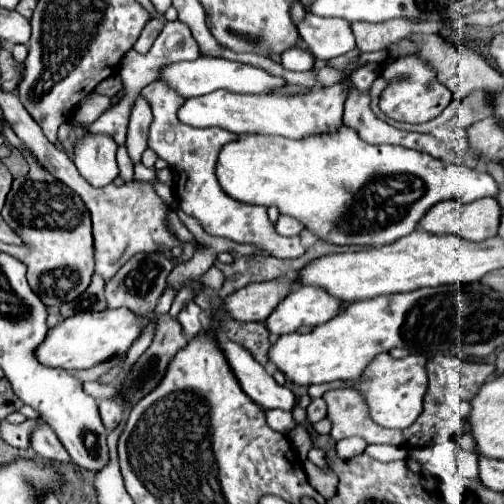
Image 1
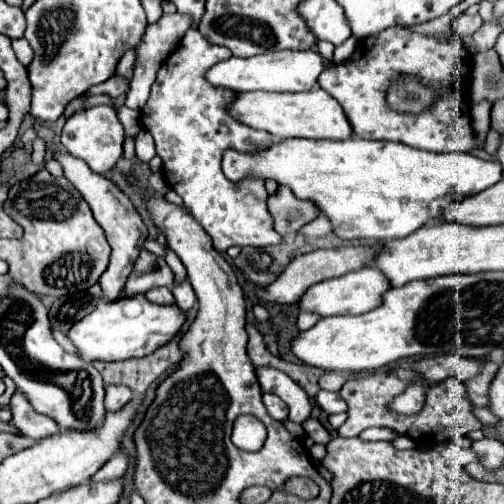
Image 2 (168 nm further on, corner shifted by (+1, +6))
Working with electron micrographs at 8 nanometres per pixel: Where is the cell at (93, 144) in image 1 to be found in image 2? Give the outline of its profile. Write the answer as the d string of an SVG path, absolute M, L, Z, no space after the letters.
M97 105L91 109L85 109L83 113L75 113L73 117L67 119L63 133L61 133L61 143L63 147L83 159L91 171L95 173L107 173L115 167L115 163L121 159L123 155L123 141L125 141L125 133L123 133L123 125L119 123L115 109L111 105Z

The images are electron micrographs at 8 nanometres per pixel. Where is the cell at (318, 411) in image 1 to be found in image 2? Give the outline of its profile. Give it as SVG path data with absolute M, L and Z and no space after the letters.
M319 391L319 395L317 395L317 405L319 405L327 415L347 411L345 401L341 401L341 397L339 397L337 393L331 393L331 391Z

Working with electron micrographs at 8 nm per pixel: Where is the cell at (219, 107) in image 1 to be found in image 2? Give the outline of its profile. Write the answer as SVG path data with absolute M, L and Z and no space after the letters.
M321 87L305 93L237 93L237 97L229 103L229 115L241 121L243 125L271 133L275 139L349 139L353 133L341 105L333 97L329 97L329 93Z

